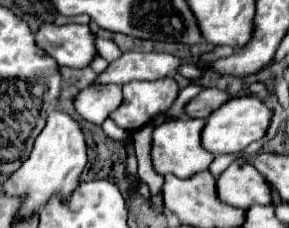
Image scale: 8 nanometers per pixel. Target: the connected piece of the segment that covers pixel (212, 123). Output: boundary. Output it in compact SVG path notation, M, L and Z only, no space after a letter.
M236 95L228 99L214 115L206 119L206 127L202 129L202 147L214 155L234 155L244 151L252 141L258 141L266 135L272 111L254 95Z

